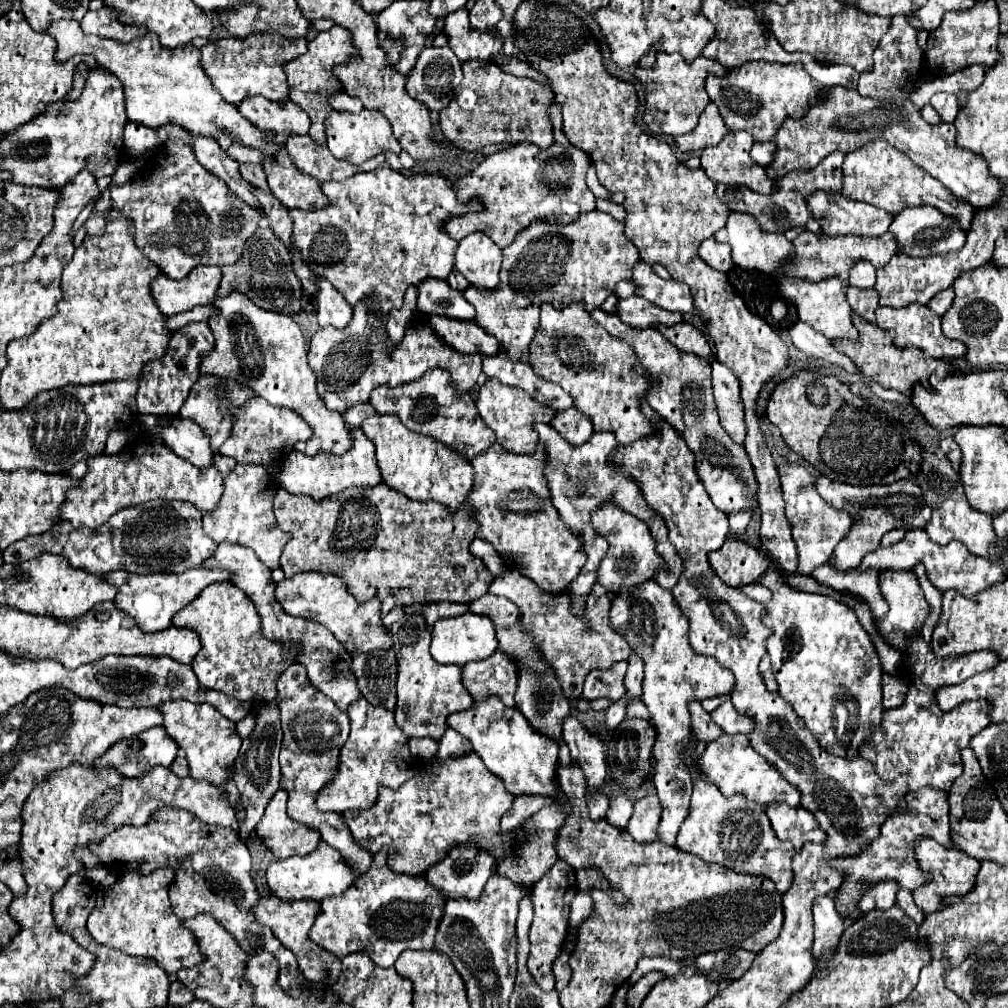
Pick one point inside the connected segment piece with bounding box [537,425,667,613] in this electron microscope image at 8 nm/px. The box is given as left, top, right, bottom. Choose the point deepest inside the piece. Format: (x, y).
(572, 470)

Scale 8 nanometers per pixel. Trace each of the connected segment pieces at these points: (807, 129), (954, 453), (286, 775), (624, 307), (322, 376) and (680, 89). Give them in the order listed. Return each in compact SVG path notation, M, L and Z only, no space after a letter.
M831 87L827 89L827 101L809 109L803 119L785 119L775 141L777 141L777 157L767 167L771 179L781 179L785 173L797 169L811 169L831 151L855 151L867 141L885 139L893 147L901 149L917 167L925 169L931 177L941 181L959 201L969 203L975 209L987 209L997 205L1001 199L1003 183L987 171L985 161L971 153L969 149L961 149L955 145L955 125L941 123L929 125L921 119L919 109L909 101L901 101L899 105L885 105L883 101L861 97L853 89Z
M953 437L941 439L941 451L943 451L945 457L951 459L951 461L955 461L955 459L961 457L961 449L959 449L959 445L953 441Z
M301 663L291 665L277 681L277 705L281 709L281 723L283 723L283 747L281 747L281 789L289 793L289 817L319 829L323 841L333 845L347 861L349 867L355 869L357 875L363 875L373 855L361 847L341 813L323 813L315 807L315 799L319 791L333 781L339 769L339 751L349 737L349 717L343 713L327 695L315 689L307 677L307 671Z
M639 295L619 299L617 301L617 315L621 321L625 321L627 325L633 325L635 329L645 329L645 327L651 327L653 323L677 325L683 321L681 313L661 309L659 305L653 305L651 301L643 299Z
M359 301L353 305L353 317L345 329L335 329L329 325L321 327L311 337L309 365L317 373L317 389L327 409L345 413L345 409L357 403L367 403L373 387L383 384L396 387L409 383L419 379L427 369L431 369L431 365L449 371L457 391L471 391L475 387L481 373L481 355L463 355L453 347L443 345L443 341L427 325L425 313L415 313L411 325L405 331L407 339L394 347L382 328L369 327L368 316L379 314L377 307L369 307L365 301Z
M663 51L657 53L657 61L653 69L635 67L635 77L641 81L647 93L647 105L645 105L647 129L655 135L671 135L671 137L691 133L703 109L711 103L705 91L705 79L709 75L725 77L727 69L713 59L697 57L695 61L685 63L679 53L663 53Z

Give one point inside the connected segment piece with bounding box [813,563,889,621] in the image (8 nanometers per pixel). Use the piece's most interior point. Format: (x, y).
(865, 584)

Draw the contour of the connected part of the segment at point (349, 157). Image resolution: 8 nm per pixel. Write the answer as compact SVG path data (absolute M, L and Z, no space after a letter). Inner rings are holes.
M363 109L357 115L331 111L329 117L325 119L325 139L327 139L327 149L333 153L335 159L343 159L353 165L361 165L363 161L381 153L383 149L391 149L393 153L401 153L401 147L391 133L389 121L383 117L381 111L373 111L373 109Z

